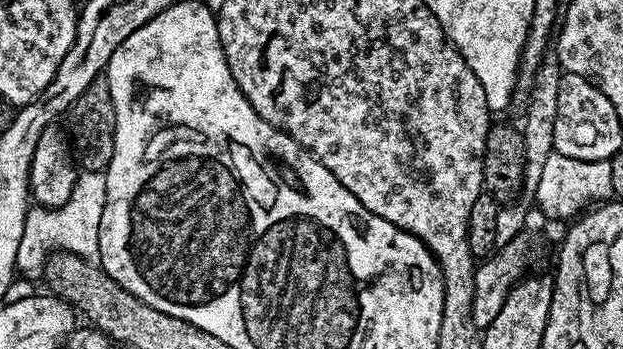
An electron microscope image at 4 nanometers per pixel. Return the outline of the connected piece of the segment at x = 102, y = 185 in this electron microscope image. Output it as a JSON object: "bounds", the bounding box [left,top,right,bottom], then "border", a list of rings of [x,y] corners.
{"bounds":[23,171,106,261],"border":[[[83,171],[78,176],[72,196],[63,205],[54,209],[40,205],[32,206],[27,213],[23,237],[27,241],[36,239],[35,255],[39,261],[46,260],[52,249],[58,249],[68,255],[80,255],[83,259],[98,260],[99,226],[106,196],[106,174],[102,171]]]}

